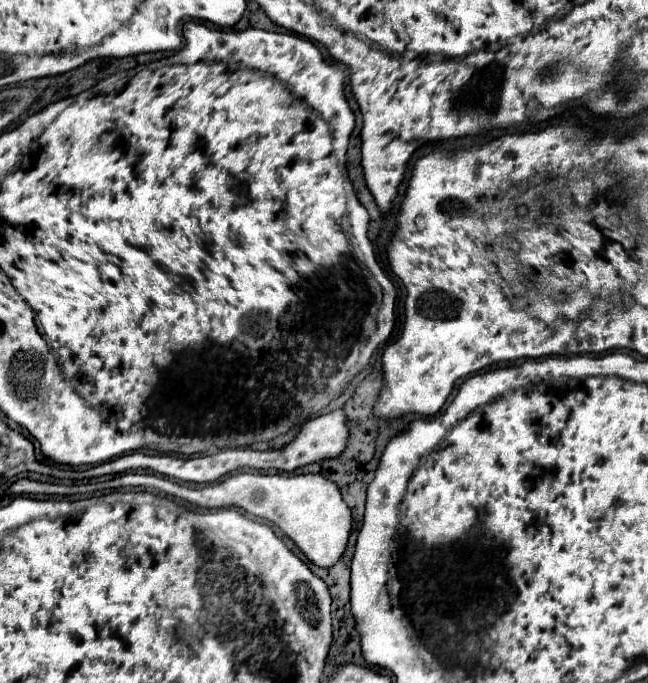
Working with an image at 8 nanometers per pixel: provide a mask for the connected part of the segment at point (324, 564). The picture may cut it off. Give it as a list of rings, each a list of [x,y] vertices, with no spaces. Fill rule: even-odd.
[[[136,469],[128,470],[120,474],[107,474],[112,475],[112,480],[105,482],[89,481],[84,483],[62,485],[48,482],[34,482],[34,480],[18,480],[10,486],[10,494],[14,496],[20,496],[20,494],[56,494],[56,496],[66,497],[75,494],[87,494],[102,490],[117,490],[121,488],[140,488],[140,486],[150,486],[150,488],[156,488],[156,490],[162,490],[170,496],[178,496],[178,498],[184,498],[196,506],[202,506],[202,508],[242,508],[246,510],[248,514],[254,514],[258,518],[264,518],[264,520],[270,520],[274,522],[276,526],[280,526],[280,530],[294,540],[294,544],[304,552],[304,556],[308,560],[312,560],[316,566],[320,568],[332,568],[344,554],[346,546],[348,546],[348,536],[350,536],[350,530],[352,530],[352,516],[350,516],[350,508],[346,506],[346,502],[342,500],[342,494],[340,494],[340,488],[332,482],[332,480],[326,480],[323,474],[295,474],[294,472],[281,472],[280,470],[256,470],[252,472],[244,472],[244,474],[234,474],[230,478],[224,478],[220,482],[214,482],[214,484],[208,484],[208,486],[202,486],[202,488],[186,488],[186,482],[174,480],[167,476],[156,473],[148,469]]]

